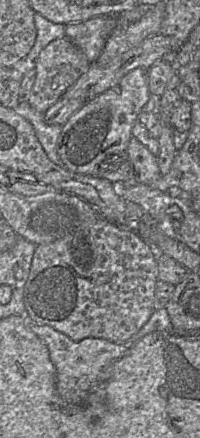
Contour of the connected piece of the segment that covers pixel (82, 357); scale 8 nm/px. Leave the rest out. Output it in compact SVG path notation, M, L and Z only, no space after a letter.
M30 324L30 326L49 351L50 360L56 371L57 392L68 403L81 404L81 398L88 395L95 385L107 381L111 365L123 357L130 347L128 343L116 343L101 338L73 341L49 325Z

